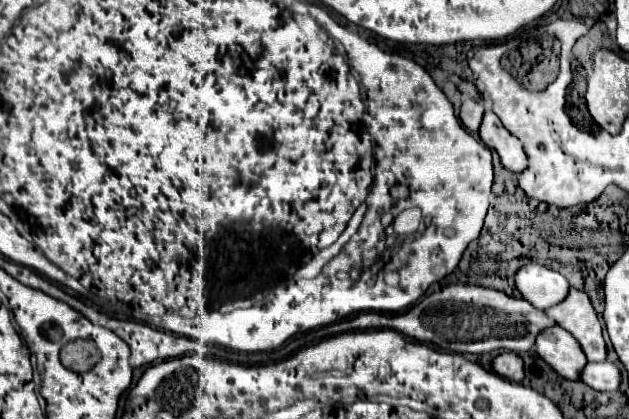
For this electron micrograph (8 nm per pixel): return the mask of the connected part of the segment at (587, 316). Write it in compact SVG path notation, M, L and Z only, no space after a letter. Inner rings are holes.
M571 287L565 301L553 309L547 309L547 315L579 341L587 361L605 361L607 349L601 333L601 323L587 293Z

